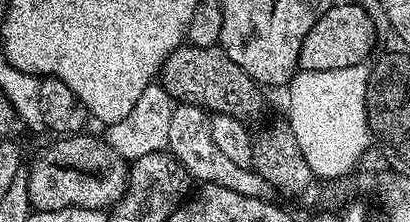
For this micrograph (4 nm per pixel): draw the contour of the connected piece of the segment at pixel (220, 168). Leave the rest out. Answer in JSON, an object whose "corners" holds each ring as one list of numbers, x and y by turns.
{"corners":[[175,105,172,125,168,131,168,149,180,160,180,164,184,164,191,179,198,181,199,178,199,183,232,188,232,192,240,192,240,196,271,197,272,187,268,180,264,180,264,176,260,176,253,168,240,168,240,164,228,160,228,156,216,148,210,135,207,111,200,106]]}

